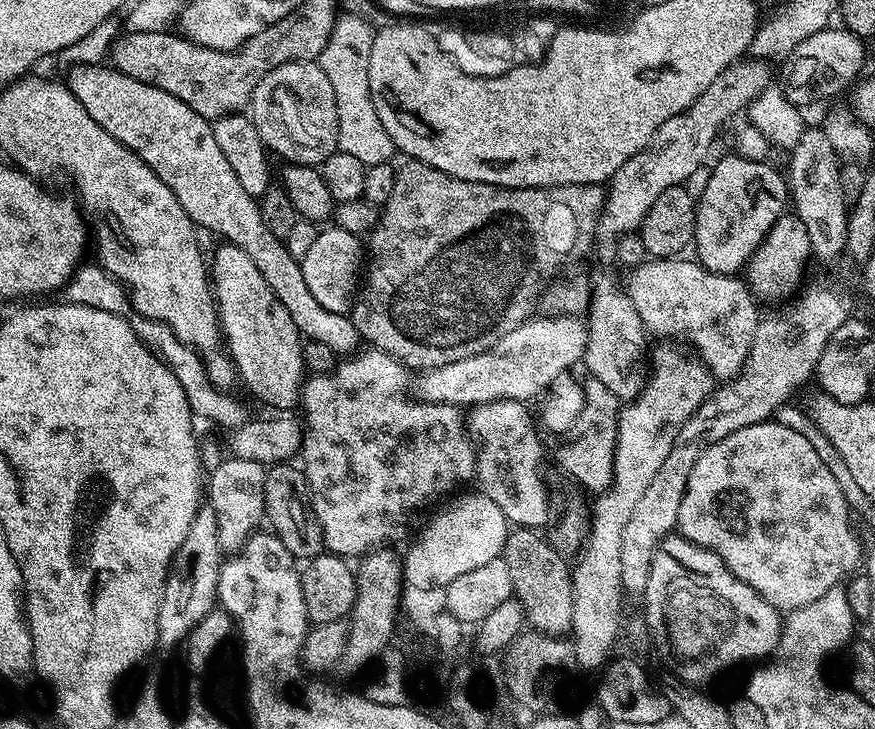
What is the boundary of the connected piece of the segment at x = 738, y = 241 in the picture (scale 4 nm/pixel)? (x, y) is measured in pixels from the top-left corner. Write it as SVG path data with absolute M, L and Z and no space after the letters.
M739 154L731 155L722 157L713 166L700 196L698 192L694 237L695 259L706 270L727 276L737 275L747 265L760 243L764 241L770 226L774 226L774 222L778 222L778 218L785 214L784 203L787 205L790 200L789 181L782 175L781 169L779 172L778 169L771 168L771 163L750 162L750 158L742 158Z

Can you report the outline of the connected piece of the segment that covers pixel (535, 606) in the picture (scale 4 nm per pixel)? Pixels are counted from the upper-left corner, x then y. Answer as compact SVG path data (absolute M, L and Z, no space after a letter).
M530 528L511 529L504 543L501 557L510 567L513 595L520 601L527 623L538 632L549 638L560 638L571 631L573 622L573 584L571 567L553 543L548 543L540 536L539 531Z

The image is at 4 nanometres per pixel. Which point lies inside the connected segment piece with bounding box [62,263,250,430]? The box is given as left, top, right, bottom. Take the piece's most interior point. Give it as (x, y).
(91, 285)

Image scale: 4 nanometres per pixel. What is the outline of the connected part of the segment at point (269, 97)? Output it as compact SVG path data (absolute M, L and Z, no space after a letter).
M295 60L270 70L270 74L266 74L266 78L262 78L258 86L254 86L254 94L247 111L265 149L272 154L277 152L288 164L318 166L330 153L337 151L338 106L334 98L334 86L330 86L330 78L322 74L319 63Z

